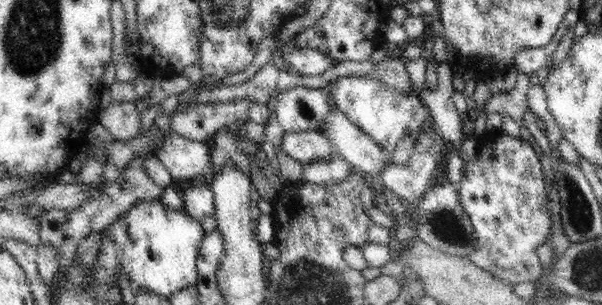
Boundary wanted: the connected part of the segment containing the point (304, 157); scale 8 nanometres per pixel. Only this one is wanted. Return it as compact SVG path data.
M320 131L284 132L280 149L302 165L316 160L331 160L334 155L333 143Z

